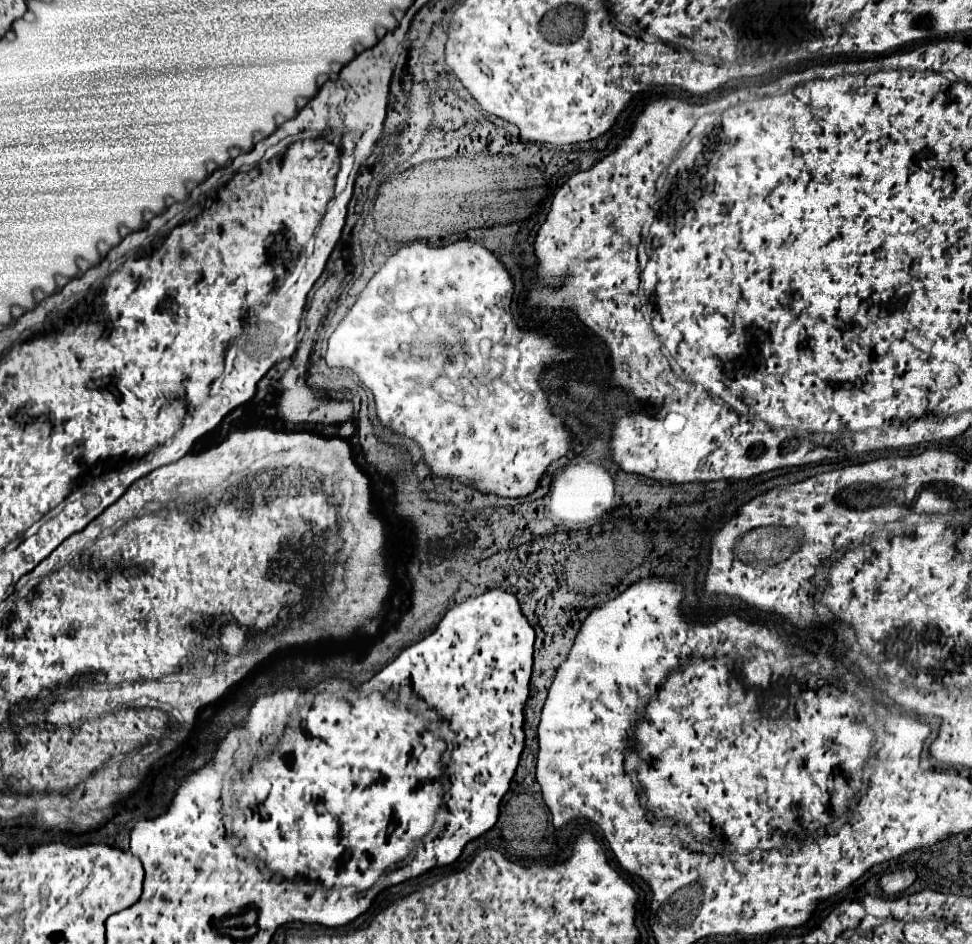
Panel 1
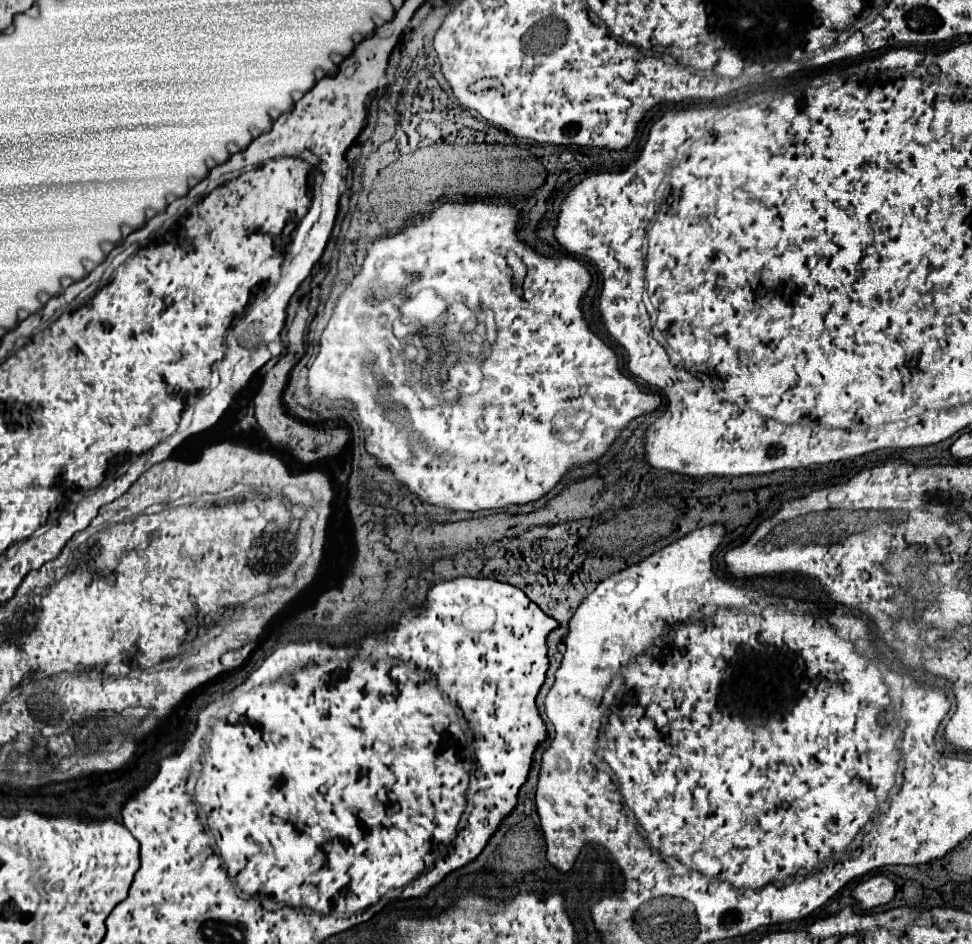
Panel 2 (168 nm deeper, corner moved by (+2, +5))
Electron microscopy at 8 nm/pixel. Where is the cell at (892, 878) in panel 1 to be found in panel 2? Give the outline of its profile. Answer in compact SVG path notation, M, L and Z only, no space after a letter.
M884 874L868 878L866 882L858 884L856 890L852 892L852 896L856 898L860 910L870 910L874 906L886 904L894 898L894 894L896 894L896 882L890 880Z

